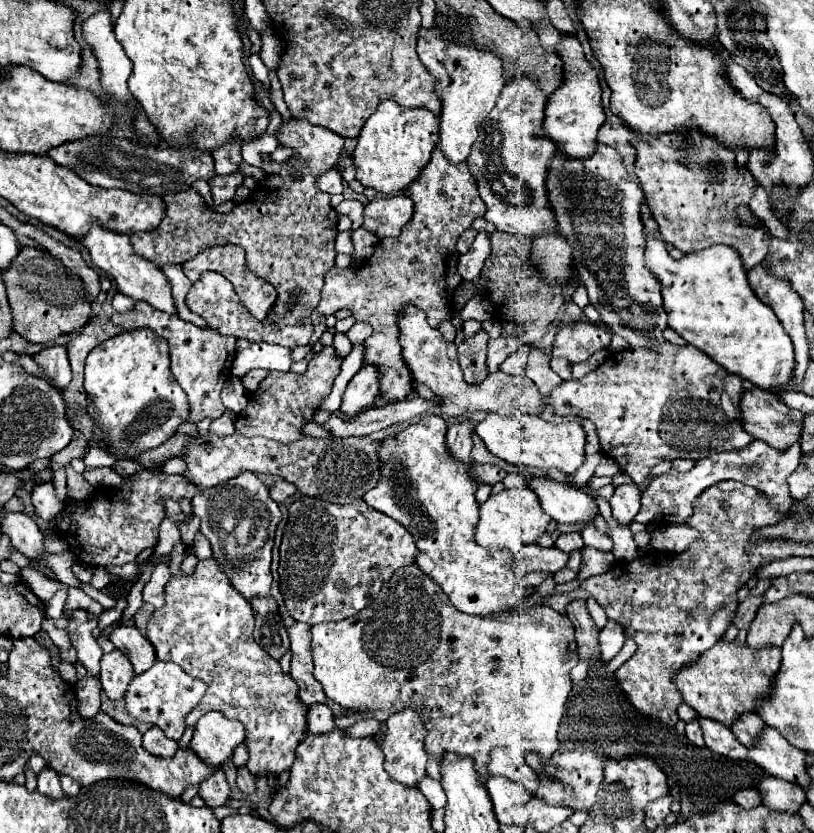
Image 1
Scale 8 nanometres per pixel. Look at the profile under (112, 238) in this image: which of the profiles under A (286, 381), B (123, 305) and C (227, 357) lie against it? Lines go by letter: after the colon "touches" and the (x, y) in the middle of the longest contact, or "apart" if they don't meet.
A: apart
B: touches (124, 294)
C: touches (155, 307)

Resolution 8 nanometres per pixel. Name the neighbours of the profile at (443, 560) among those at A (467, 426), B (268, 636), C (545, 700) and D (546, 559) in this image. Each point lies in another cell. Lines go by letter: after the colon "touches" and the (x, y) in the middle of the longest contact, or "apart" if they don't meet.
A: touches (451, 451)
B: apart
C: touches (452, 602)
D: touches (515, 567)

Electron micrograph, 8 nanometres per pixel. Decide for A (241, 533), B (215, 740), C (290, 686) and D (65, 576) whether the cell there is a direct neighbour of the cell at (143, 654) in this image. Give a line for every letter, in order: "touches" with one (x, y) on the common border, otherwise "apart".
A: apart
B: apart
C: touches (152, 647)
D: apart

